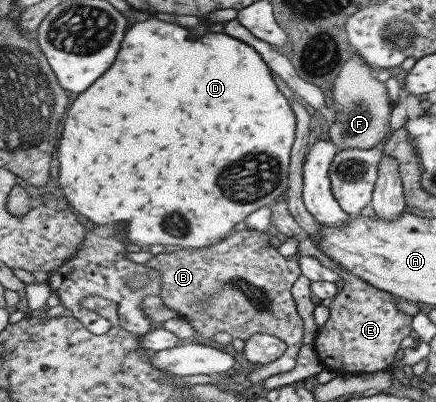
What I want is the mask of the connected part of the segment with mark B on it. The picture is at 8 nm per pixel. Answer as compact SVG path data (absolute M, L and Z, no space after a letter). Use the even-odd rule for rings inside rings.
M257 230L235 231L219 245L208 248L182 248L177 251L159 253L146 262L147 266L161 272L162 291L160 297L165 304L176 310L178 316L194 324L196 333L203 339L213 339L217 332L225 332L233 339L247 341L255 333L271 335L281 340L286 349L283 354L269 364L259 365L249 373L252 383L260 383L268 376L289 372L296 363L298 350L303 339L303 320L298 315L297 303L290 294L290 289L300 276L295 260L285 260L275 248L269 246L269 236Z

